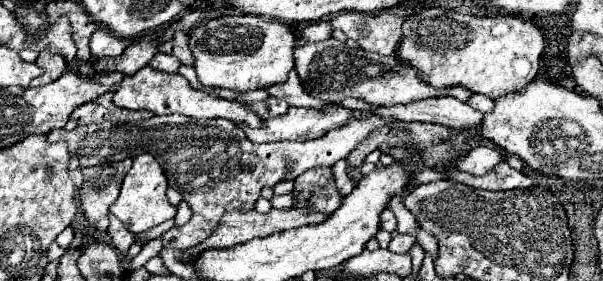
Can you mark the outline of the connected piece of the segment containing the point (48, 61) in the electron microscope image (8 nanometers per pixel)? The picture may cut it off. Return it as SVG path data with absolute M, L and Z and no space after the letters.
M42 50L36 58L36 64L46 72L38 78L32 80L32 86L44 86L44 84L50 84L54 82L56 78L60 78L64 72L66 72L66 60L50 50Z

